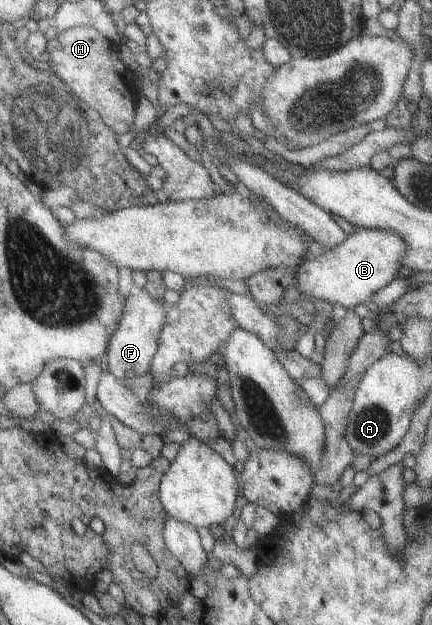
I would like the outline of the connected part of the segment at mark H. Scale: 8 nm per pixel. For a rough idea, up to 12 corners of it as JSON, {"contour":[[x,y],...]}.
{"contour":[[94,27],[49,39],[53,73],[117,135],[141,92]]}

